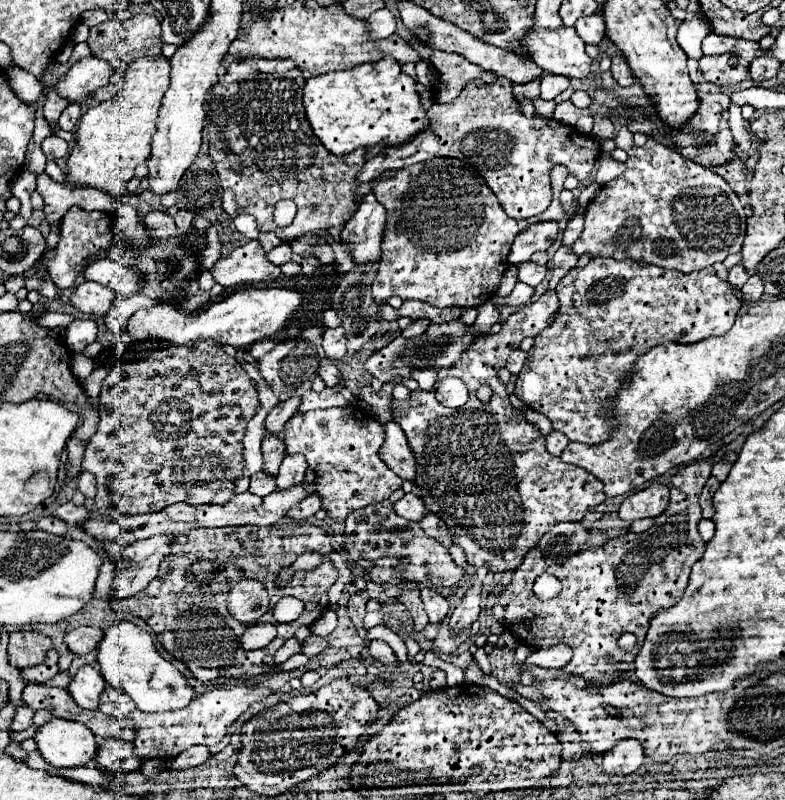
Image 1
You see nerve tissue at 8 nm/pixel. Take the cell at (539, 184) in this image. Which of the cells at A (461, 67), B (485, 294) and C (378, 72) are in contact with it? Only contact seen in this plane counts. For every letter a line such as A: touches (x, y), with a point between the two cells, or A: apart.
A: touches (464, 86)
B: touches (479, 174)
C: touches (414, 136)

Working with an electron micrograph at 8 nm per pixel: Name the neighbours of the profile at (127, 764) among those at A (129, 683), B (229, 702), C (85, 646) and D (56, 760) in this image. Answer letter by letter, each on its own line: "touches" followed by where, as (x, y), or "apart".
A: apart
B: touches (136, 754)
C: apart
D: touches (95, 755)

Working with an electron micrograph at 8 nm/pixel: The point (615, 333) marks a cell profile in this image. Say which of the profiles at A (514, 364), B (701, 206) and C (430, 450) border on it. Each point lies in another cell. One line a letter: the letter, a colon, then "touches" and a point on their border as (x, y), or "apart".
A: touches (523, 365)
B: touches (653, 264)
C: touches (554, 316)

